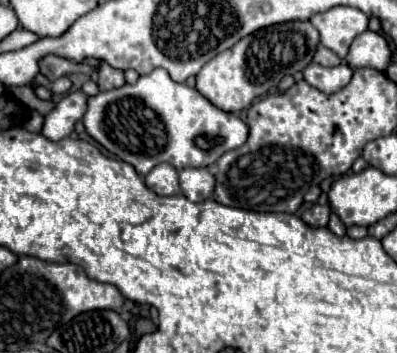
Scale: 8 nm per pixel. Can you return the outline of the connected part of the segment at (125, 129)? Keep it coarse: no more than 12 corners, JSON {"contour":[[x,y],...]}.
{"contour":[[166,69],[88,97],[90,137],[140,177],[210,167],[248,123]]}

